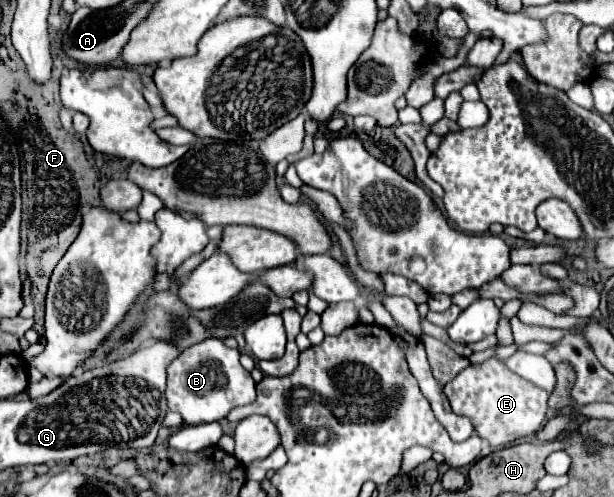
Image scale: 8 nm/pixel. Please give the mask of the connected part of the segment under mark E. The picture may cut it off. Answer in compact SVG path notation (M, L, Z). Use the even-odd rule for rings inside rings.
M490 358L484 364L470 364L444 386L444 392L454 414L470 418L476 434L494 448L504 448L518 438L536 434L548 412L548 392L510 372L498 358Z

